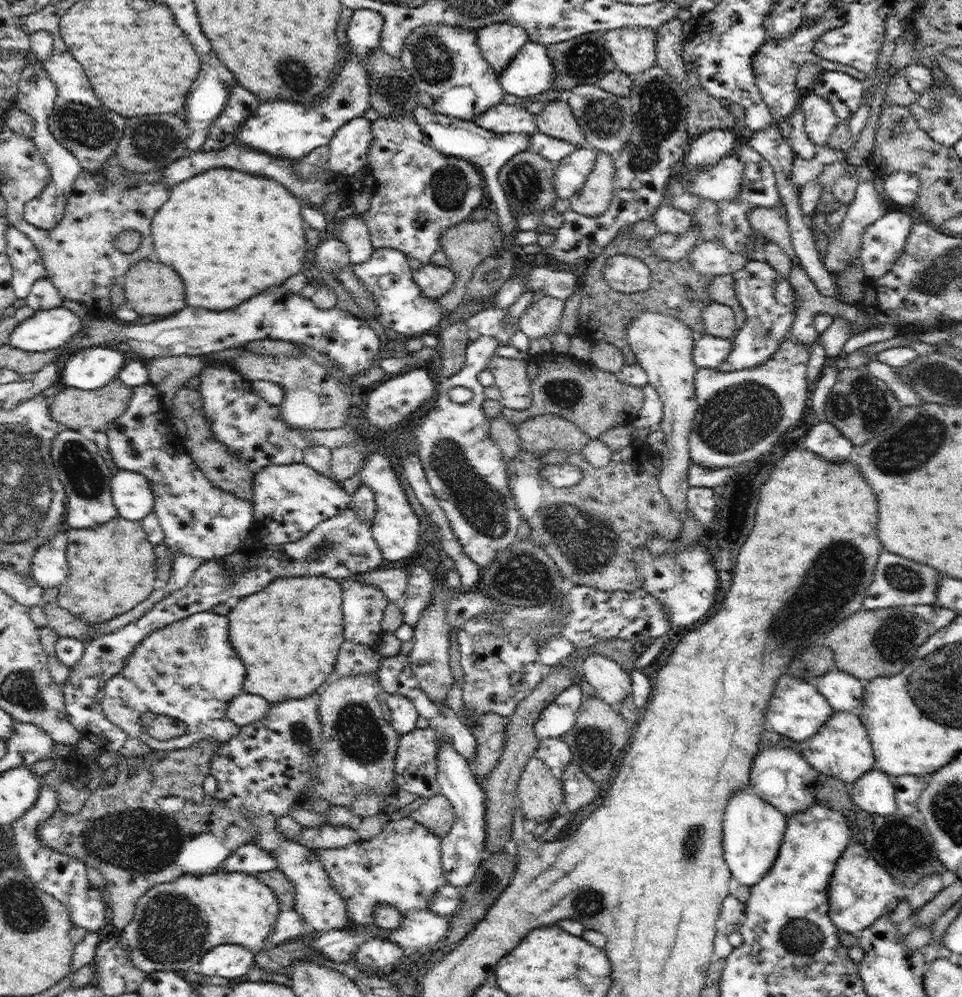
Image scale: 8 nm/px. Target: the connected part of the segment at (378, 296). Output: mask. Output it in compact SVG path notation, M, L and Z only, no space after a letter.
M375 248L366 262L353 264L351 268L378 305L378 321L383 327L399 334L421 336L442 322L444 309L437 300L423 296L414 282L408 259L397 248Z

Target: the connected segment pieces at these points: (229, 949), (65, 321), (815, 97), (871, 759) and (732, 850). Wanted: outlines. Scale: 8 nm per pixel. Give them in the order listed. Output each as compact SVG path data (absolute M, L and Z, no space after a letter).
M219 944L200 959L203 975L222 976L232 981L245 979L255 965L255 953L237 944Z
M63 306L36 311L13 330L7 344L28 352L58 349L83 330L84 322Z
M810 90L802 95L799 105L806 117L805 129L809 139L818 147L829 144L831 134L839 121L832 105L826 99L822 99L820 94Z
M836 712L810 739L800 743L800 753L810 766L828 777L854 784L862 774L876 767L874 751L866 727L857 712Z
M752 786L736 791L730 797L723 819L723 856L731 876L740 884L754 886L774 865L786 831L786 816L760 799Z

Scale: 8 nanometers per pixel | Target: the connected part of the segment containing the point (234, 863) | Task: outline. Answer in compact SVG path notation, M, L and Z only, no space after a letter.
M255 842L240 846L232 856L224 862L224 868L228 872L246 872L257 876L261 872L278 869L278 863L270 851L259 848Z

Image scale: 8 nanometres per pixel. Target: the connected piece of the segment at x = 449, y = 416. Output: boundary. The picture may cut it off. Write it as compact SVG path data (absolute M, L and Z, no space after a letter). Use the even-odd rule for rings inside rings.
M481 335L475 342L468 342L464 367L455 376L445 378L438 383L435 405L429 410L425 409L421 414L420 422L416 422L411 427L414 453L418 455L422 463L426 480L434 496L437 496L439 506L444 509L449 518L454 534L459 543L462 543L464 552L480 568L486 568L496 558L498 552L518 539L517 530L523 522L513 494L509 489L510 480L509 471L506 469L507 464L503 460L498 443L490 436L491 419L486 416L484 409L482 409L482 402L486 398L485 387L477 381L477 375L487 370L488 362L498 348L498 340L494 340L490 336ZM454 386L469 388L473 392L472 400L466 404L454 402L449 397L449 390Z

